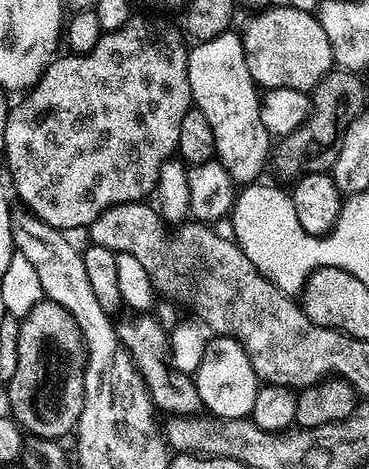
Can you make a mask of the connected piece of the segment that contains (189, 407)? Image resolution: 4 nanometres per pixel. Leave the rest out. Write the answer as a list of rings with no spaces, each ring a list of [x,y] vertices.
[[[137,316],[132,319],[132,327],[129,327],[126,321],[121,322],[117,326],[119,337],[131,353],[157,410],[166,411],[166,414],[173,416],[193,416],[201,410],[201,398],[198,397],[196,382],[189,374],[175,370],[169,363],[169,332],[152,317],[154,316]]]

